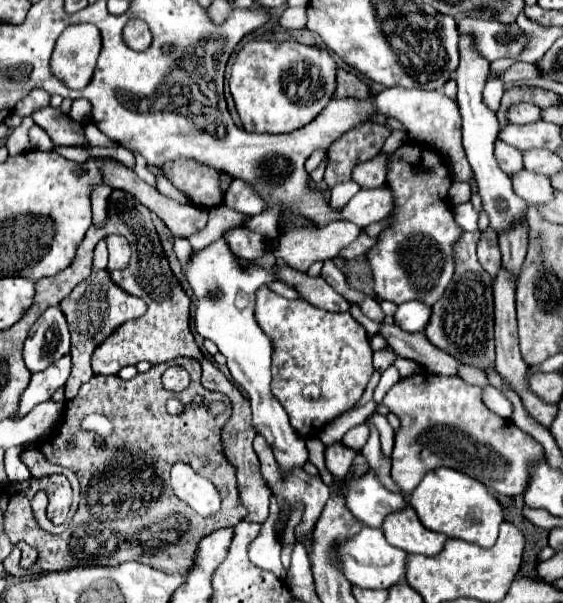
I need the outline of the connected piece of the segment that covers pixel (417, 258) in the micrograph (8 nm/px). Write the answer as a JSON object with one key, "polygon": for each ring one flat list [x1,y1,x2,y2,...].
{"polygon":[[407,142,389,158,387,184,395,194,395,222,379,234,377,246,367,252,367,260,373,268,375,294,395,304,421,300,433,306,453,278,453,244,463,232,447,206,451,186,449,170,439,154,429,148,425,148,423,168,423,148]]}

